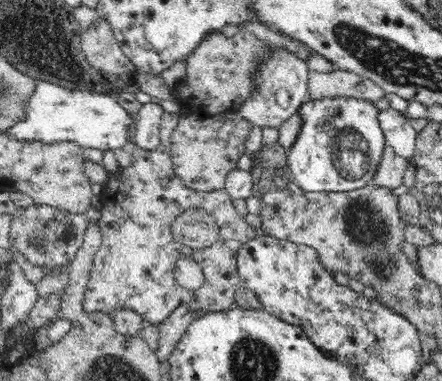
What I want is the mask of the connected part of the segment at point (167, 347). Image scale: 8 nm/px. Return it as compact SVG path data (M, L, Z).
M184 303L157 325L159 341L154 353L160 362L164 362L170 357L182 335L185 334L194 320L193 311L191 311L189 305Z

